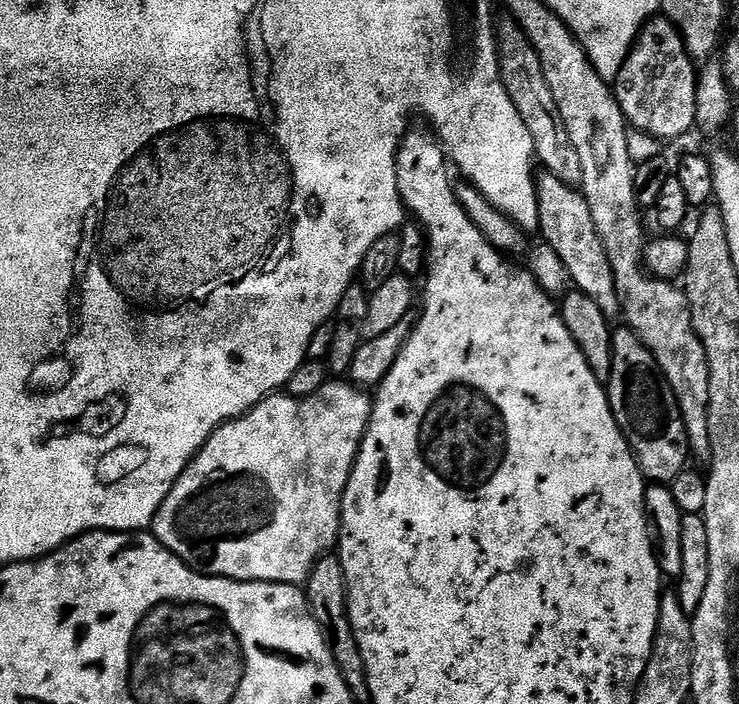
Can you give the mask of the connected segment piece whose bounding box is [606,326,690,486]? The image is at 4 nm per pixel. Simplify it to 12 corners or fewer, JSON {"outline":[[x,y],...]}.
{"outline":[[612,333],[606,391],[645,481],[690,460],[686,426],[651,350]]}

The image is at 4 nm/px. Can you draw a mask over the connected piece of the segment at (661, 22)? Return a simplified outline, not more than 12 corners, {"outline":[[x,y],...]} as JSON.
{"outline":[[663,14],[637,34],[614,91],[635,131],[697,127],[698,68]]}

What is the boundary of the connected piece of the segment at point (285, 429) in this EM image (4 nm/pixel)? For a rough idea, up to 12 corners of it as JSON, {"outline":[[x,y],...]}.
{"outline":[[265,396],[154,535],[197,572],[303,585],[337,543],[373,397]]}

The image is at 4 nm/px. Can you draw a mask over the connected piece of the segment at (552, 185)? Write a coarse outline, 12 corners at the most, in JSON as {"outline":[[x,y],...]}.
{"outline":[[536,178],[539,235],[609,318],[620,299],[583,191]]}

